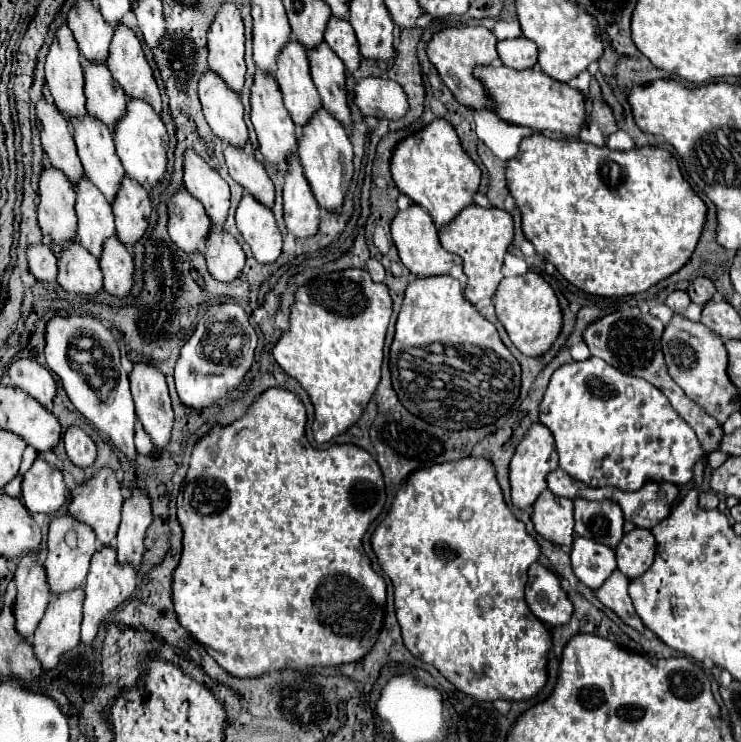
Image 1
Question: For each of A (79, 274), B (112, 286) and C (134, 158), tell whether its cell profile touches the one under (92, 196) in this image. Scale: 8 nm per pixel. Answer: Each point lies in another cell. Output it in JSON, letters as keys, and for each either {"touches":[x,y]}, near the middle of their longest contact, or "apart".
{"A":{"touches":[87,250]},"B":{"touches":[103,244]},"C":"apart"}

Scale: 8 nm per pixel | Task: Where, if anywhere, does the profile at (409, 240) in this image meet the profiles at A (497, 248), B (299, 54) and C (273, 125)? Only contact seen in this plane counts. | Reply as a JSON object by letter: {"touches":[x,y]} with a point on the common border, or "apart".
{"A":{"touches":[449,250]},"B":"apart","C":"apart"}

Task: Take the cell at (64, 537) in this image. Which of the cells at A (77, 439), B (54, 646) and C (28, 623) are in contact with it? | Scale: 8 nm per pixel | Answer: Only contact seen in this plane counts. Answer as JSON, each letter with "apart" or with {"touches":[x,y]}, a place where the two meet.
{"A":"apart","B":{"touches":[67,590]},"C":{"touches":[46,578]}}

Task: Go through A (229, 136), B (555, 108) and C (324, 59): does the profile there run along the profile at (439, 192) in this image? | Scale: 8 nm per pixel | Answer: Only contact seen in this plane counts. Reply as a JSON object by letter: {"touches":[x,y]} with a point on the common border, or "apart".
{"A":"apart","B":"apart","C":"apart"}

